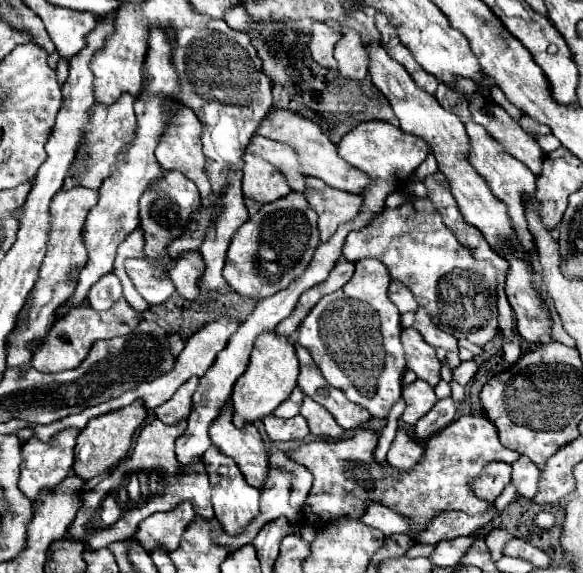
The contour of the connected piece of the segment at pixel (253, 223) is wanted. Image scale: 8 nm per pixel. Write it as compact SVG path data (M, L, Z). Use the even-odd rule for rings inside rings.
M292 191L288 197L282 197L280 201L262 205L258 213L254 213L234 233L222 275L234 293L238 293L240 297L252 297L260 301L286 289L306 269L318 243L320 237L316 227L316 213L308 209L308 203L304 201L302 193ZM260 241L270 241L274 245L274 261L266 261L260 257Z

